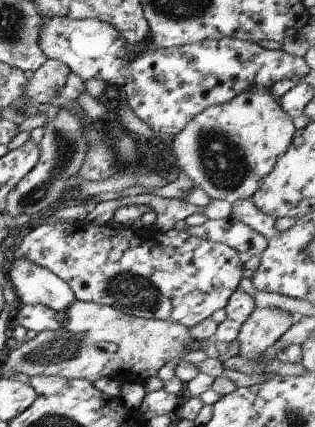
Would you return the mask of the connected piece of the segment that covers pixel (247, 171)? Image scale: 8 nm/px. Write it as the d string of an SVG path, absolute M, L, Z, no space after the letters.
M249 87L243 92L233 96L233 98L227 102L208 106L206 109L200 110L195 114L195 116L191 118L191 120L188 120L185 123L185 126L183 126L183 128L173 136L169 143L168 154L173 158L173 164L184 172L187 178L193 182L195 187L199 187L210 199L227 201L231 205L233 201L251 198L251 195L259 188L262 178L271 172L272 166L275 164L278 156L289 146L295 131L296 128L293 126L292 118L283 112L278 99L269 93L269 89L267 87Z

